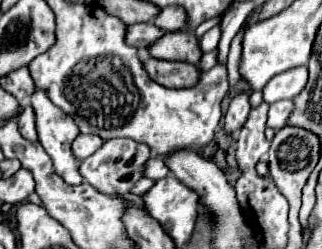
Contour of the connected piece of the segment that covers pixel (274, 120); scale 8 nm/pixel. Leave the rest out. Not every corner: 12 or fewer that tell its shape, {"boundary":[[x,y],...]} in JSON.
{"boundary":[[290,99],[272,103],[268,127],[284,127],[294,103]]}

